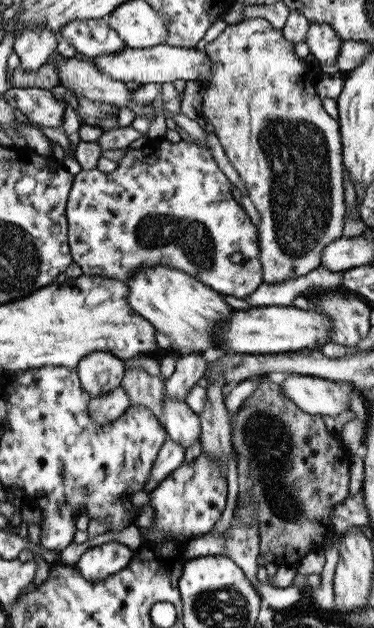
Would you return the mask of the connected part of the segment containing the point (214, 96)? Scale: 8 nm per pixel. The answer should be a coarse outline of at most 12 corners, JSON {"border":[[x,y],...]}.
{"border":[[266,19],[226,28],[201,110],[259,212],[263,282],[343,236],[343,143]]}

